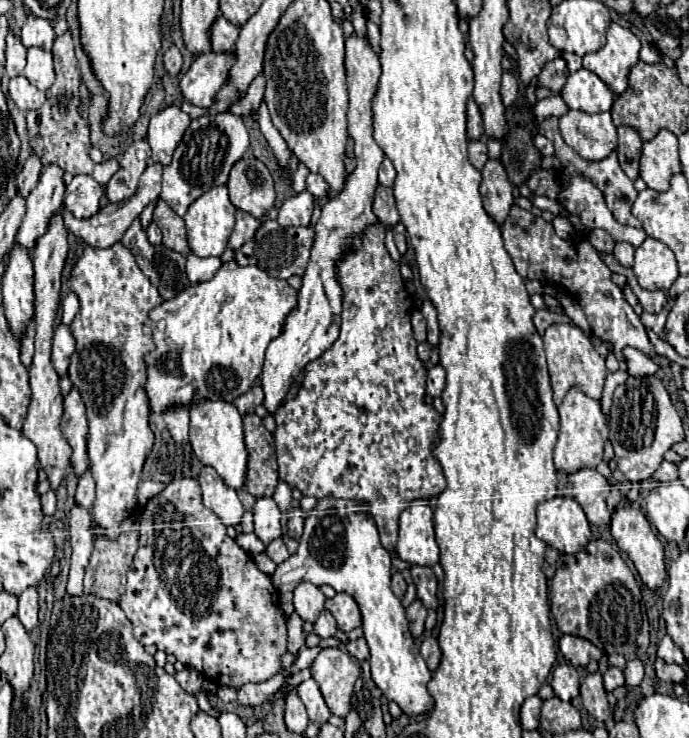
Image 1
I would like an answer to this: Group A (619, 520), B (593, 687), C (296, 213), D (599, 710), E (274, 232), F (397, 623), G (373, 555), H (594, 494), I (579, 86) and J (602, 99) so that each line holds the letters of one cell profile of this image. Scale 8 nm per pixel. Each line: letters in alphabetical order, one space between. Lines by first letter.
A
B D
C
E
F G
H
I J

